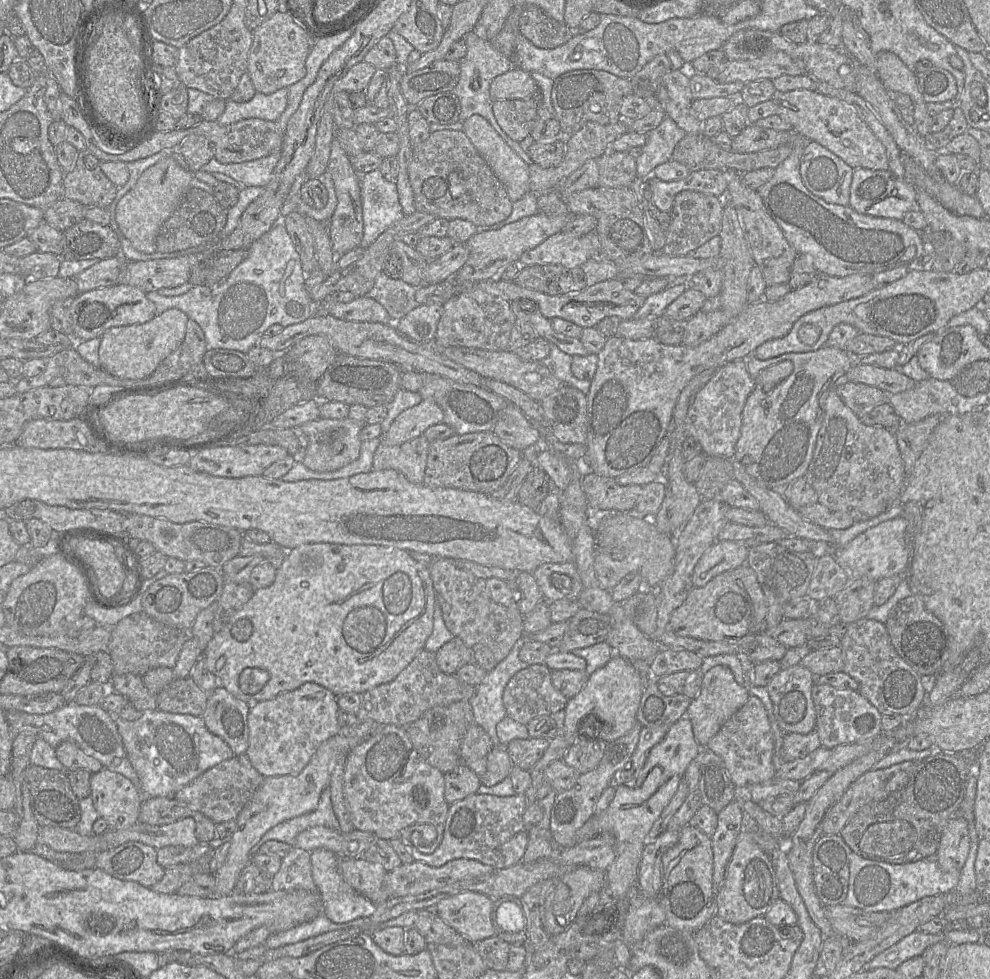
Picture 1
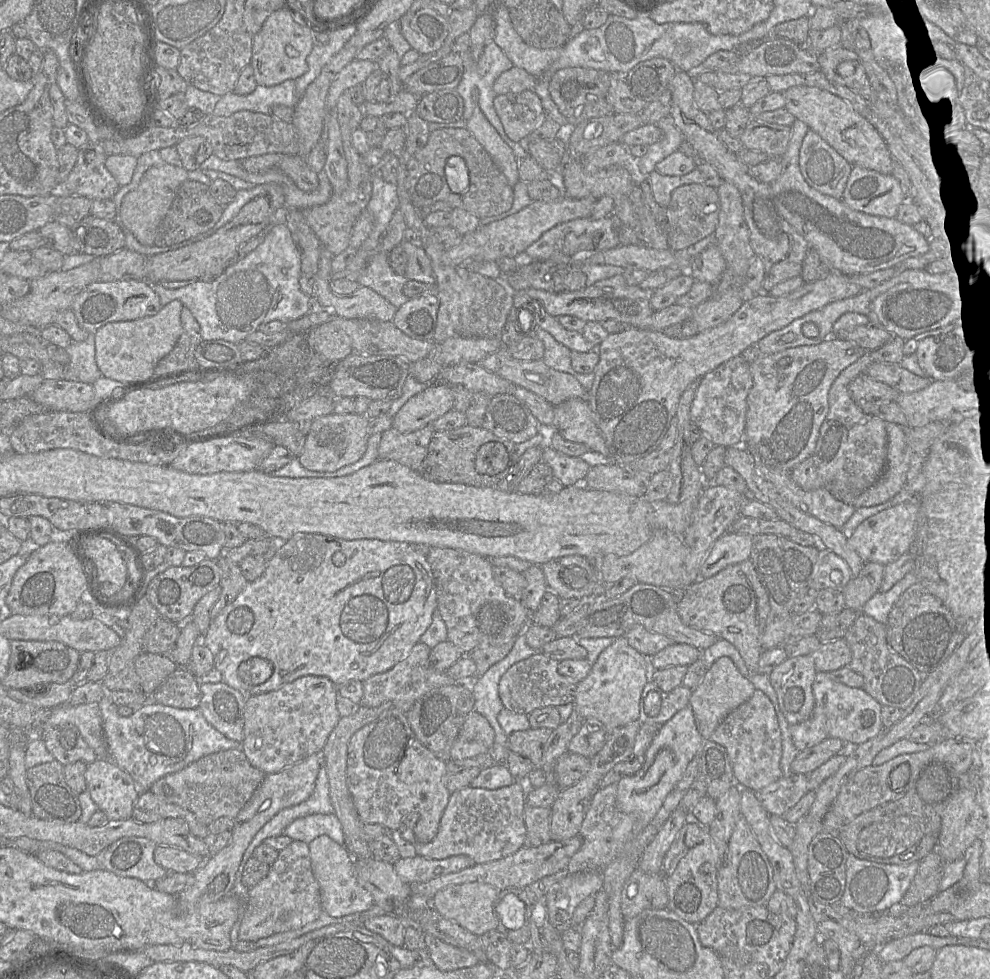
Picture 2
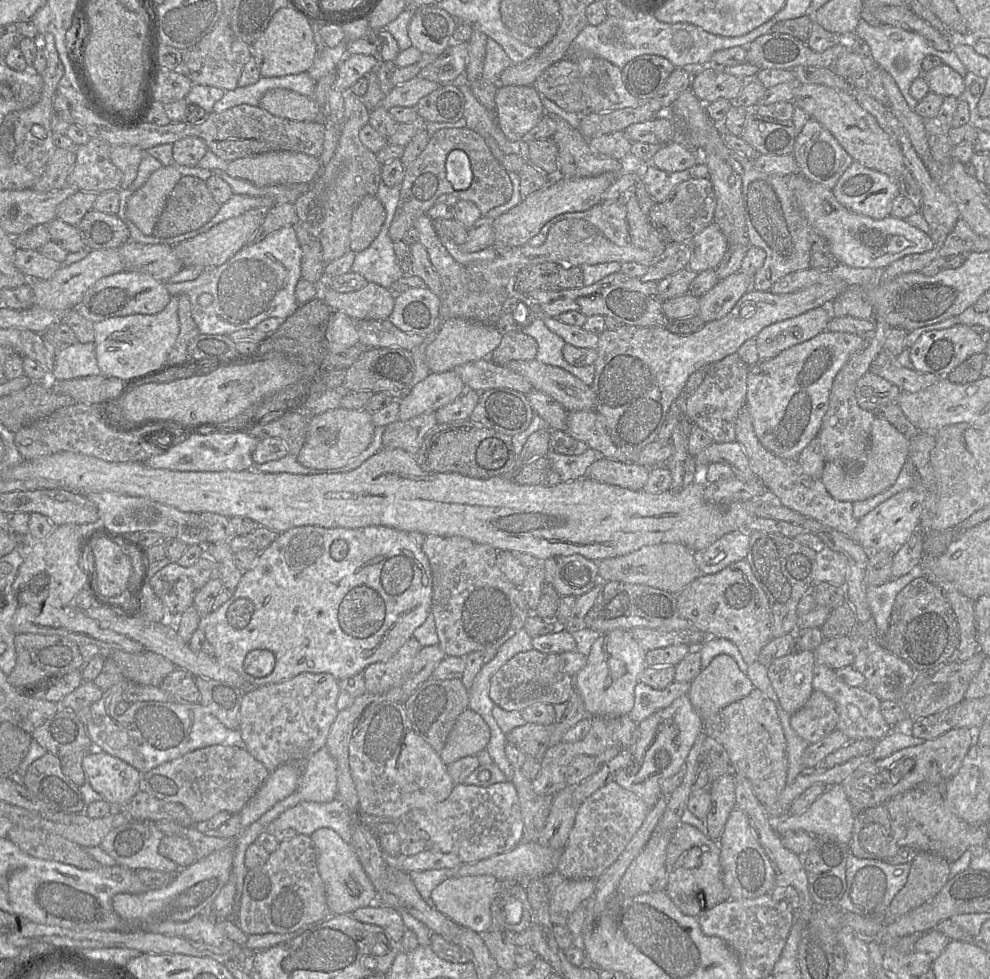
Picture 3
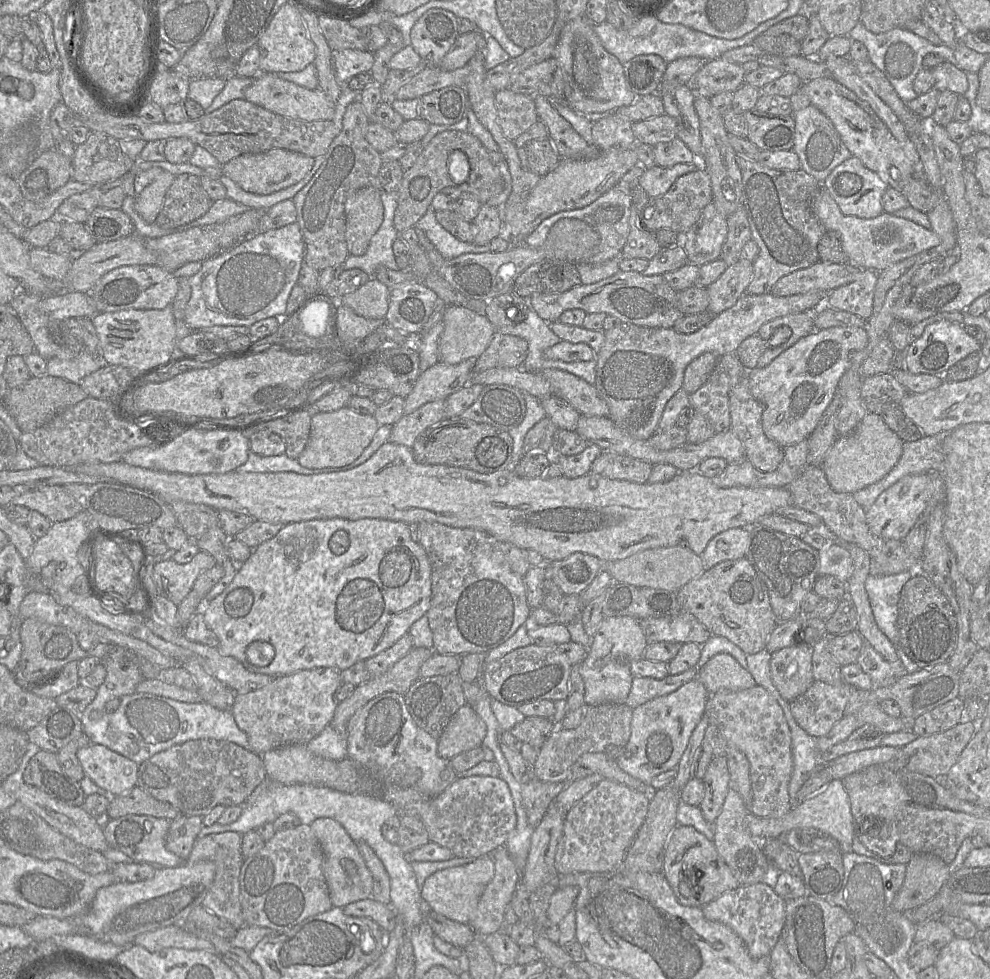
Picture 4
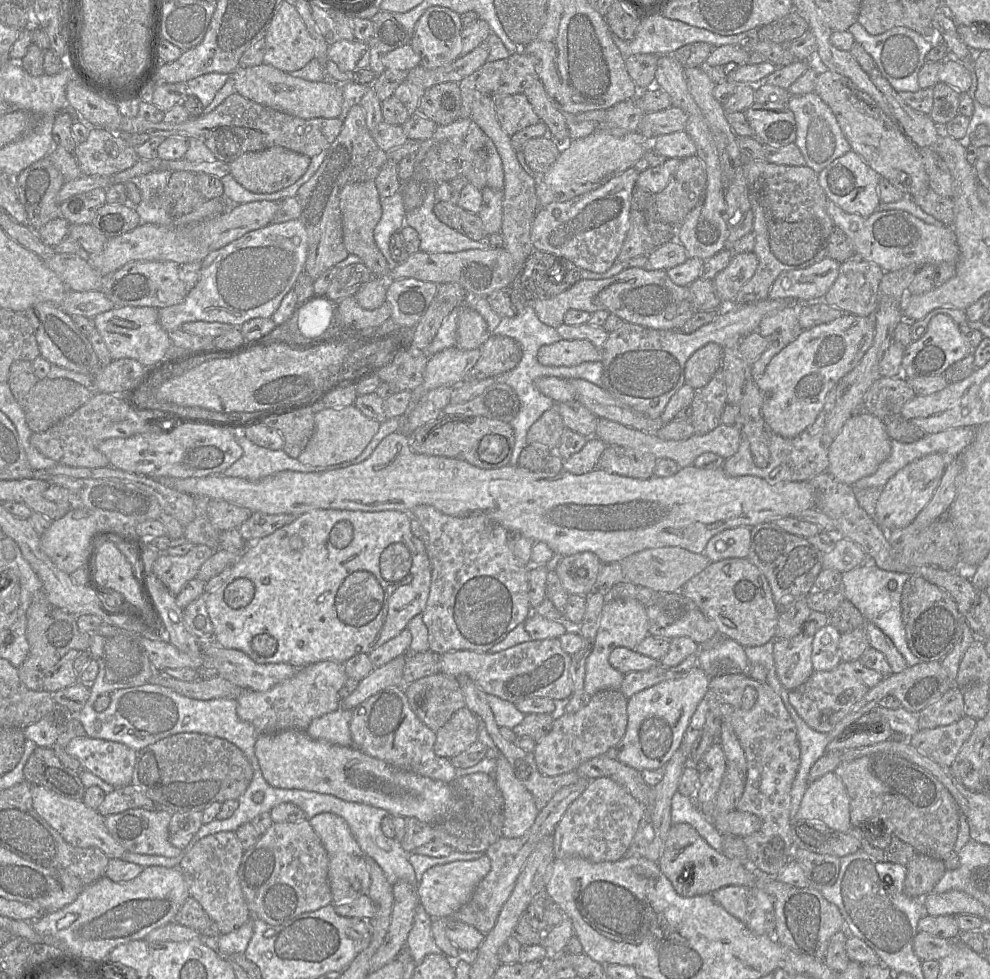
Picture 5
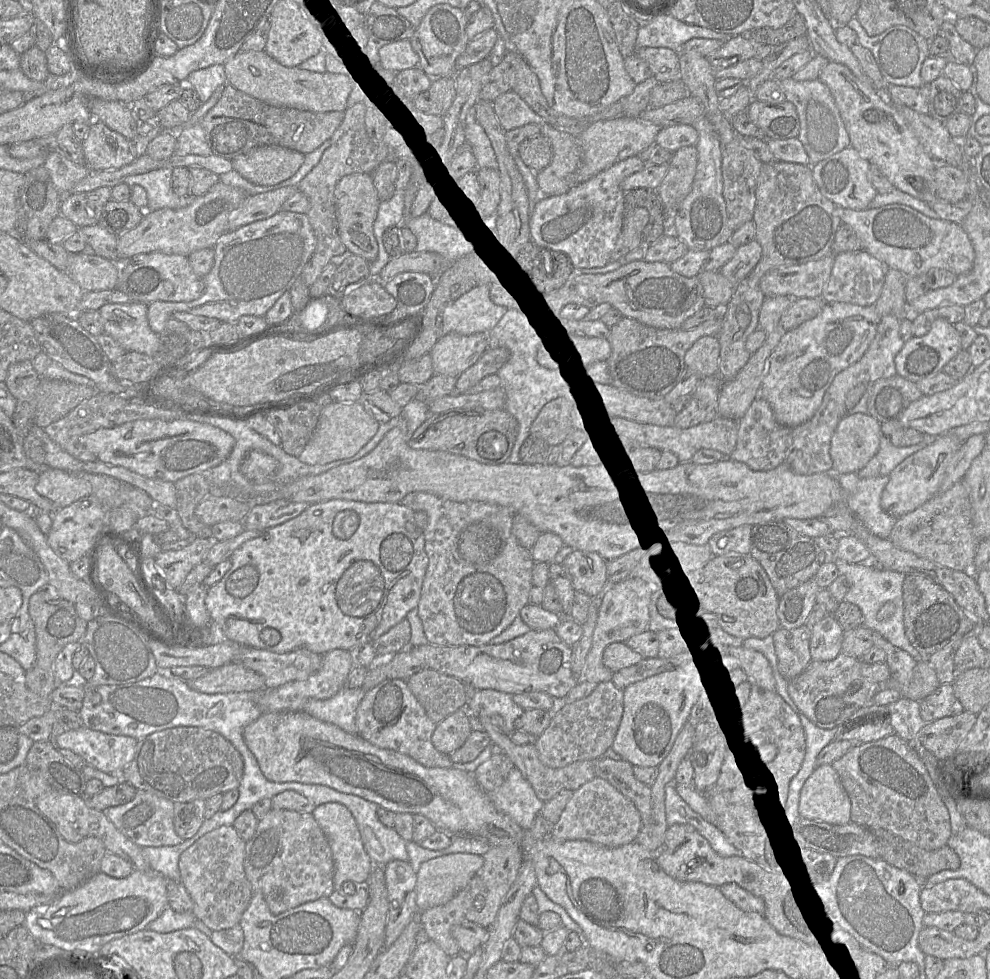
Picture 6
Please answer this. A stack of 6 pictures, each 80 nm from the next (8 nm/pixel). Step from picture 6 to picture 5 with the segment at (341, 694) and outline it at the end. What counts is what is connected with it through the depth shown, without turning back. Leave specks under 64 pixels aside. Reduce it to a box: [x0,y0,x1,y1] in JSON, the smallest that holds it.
[308,707,353,746]

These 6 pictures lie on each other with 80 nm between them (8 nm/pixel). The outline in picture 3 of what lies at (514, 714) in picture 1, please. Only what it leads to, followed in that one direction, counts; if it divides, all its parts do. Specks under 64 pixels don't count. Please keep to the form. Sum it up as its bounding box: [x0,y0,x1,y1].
[489,648,574,712]

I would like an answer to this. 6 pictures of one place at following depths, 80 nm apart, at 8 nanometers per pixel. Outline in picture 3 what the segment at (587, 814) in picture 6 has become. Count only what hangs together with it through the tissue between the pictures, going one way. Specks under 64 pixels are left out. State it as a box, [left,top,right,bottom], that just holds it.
[555,779,649,880]

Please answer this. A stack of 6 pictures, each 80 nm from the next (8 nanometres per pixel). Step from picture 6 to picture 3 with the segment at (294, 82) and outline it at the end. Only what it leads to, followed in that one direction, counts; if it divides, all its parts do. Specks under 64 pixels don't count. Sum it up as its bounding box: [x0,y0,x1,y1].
[259,88,325,121]

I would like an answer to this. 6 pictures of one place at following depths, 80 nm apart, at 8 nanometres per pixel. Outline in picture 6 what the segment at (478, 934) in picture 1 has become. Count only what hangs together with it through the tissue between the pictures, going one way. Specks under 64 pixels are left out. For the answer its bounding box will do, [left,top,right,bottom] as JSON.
[416,853,483,913]

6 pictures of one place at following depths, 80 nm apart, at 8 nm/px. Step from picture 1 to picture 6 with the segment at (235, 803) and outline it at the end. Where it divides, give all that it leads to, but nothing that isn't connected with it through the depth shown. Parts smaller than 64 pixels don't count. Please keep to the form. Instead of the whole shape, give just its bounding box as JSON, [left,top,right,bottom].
[120,727,244,801]

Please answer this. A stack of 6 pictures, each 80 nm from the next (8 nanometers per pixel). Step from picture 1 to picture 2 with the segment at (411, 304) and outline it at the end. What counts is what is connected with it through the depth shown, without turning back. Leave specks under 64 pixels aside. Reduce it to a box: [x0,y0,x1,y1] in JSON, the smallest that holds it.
[358,252,407,308]

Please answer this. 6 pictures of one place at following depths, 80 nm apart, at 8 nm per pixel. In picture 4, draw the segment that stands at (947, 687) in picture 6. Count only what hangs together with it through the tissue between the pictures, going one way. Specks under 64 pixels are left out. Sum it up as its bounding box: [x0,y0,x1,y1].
[912,696,964,737]

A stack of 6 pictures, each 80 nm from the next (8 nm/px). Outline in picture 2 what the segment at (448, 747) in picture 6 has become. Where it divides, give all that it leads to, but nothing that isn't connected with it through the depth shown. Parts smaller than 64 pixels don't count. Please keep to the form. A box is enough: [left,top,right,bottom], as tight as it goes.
[449,711,494,761]

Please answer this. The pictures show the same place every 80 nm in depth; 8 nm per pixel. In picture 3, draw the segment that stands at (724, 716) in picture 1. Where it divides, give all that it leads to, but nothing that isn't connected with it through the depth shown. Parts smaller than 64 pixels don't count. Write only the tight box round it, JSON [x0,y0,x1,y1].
[688,654,754,721]

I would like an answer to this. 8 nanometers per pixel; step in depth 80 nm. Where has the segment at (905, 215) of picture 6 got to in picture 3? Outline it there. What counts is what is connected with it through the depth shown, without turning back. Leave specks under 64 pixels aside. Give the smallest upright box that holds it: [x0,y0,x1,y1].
[794,172,934,269]

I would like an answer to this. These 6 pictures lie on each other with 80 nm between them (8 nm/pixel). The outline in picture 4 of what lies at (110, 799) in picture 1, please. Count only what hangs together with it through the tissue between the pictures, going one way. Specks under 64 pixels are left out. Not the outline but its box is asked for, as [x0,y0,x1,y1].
[76,743,138,796]

